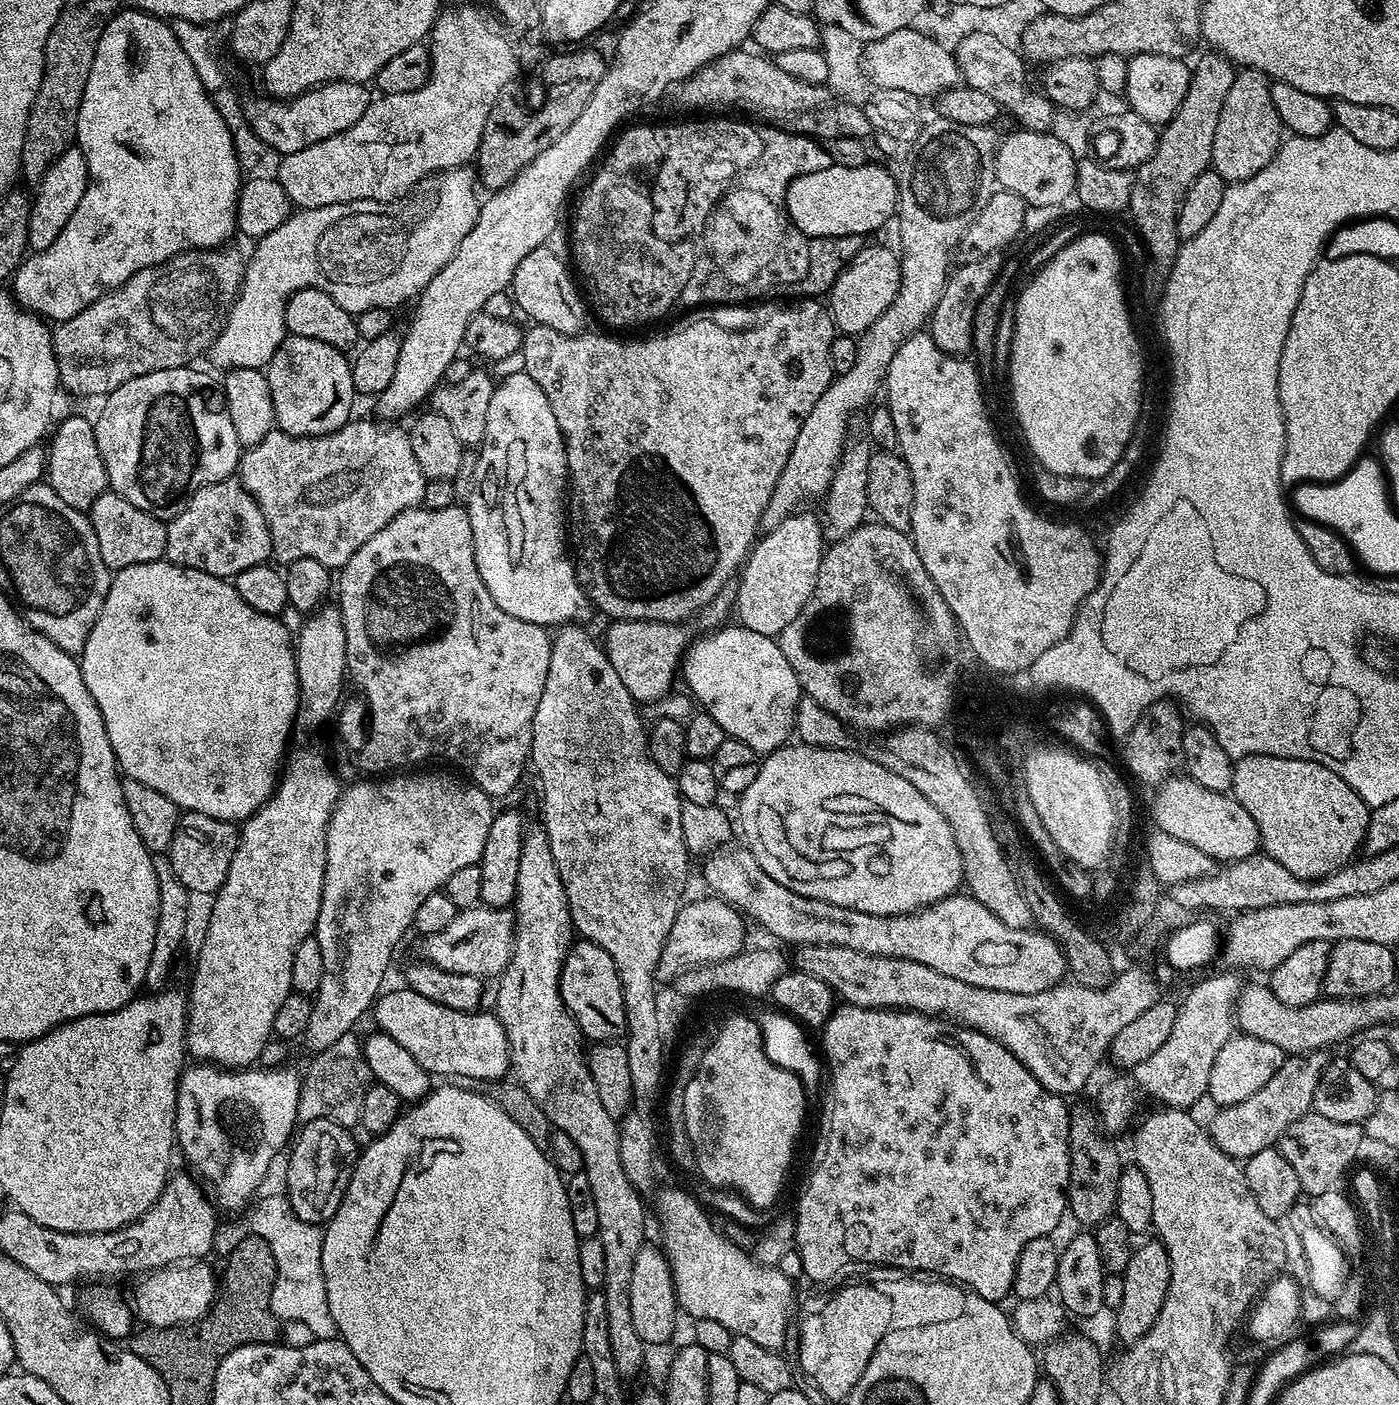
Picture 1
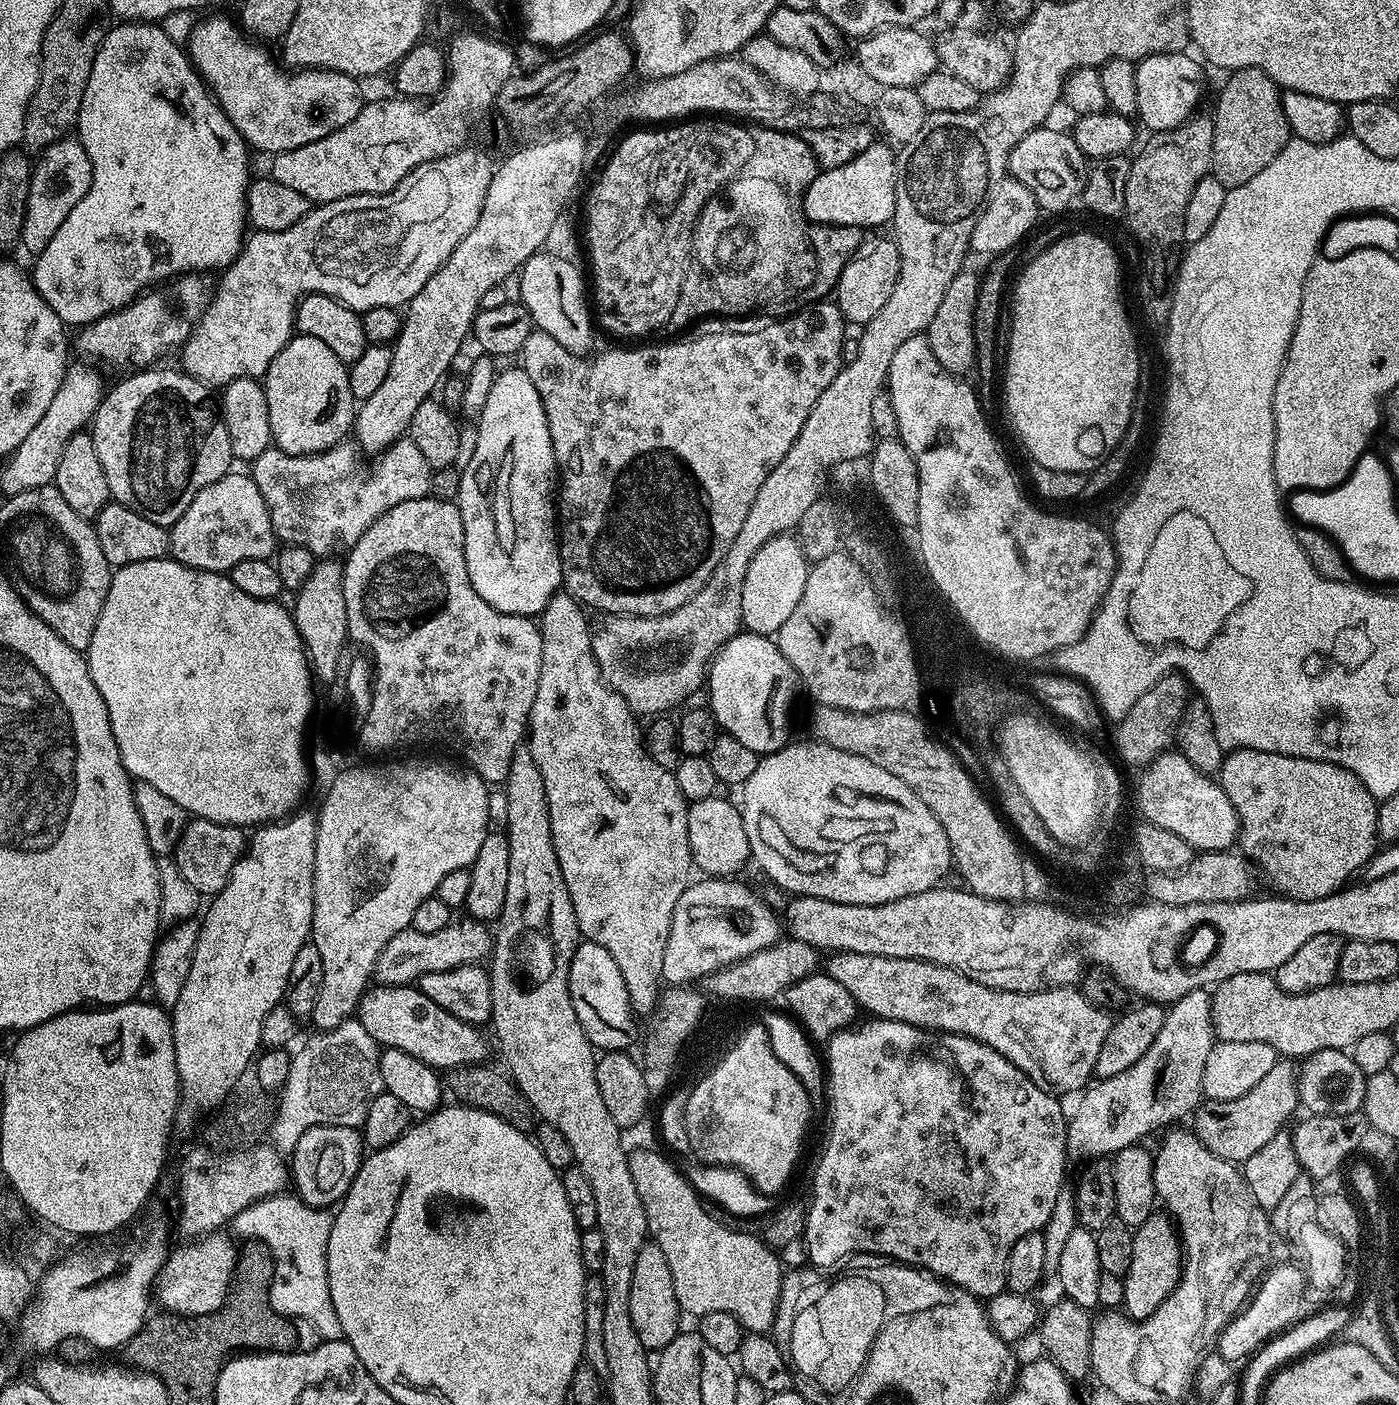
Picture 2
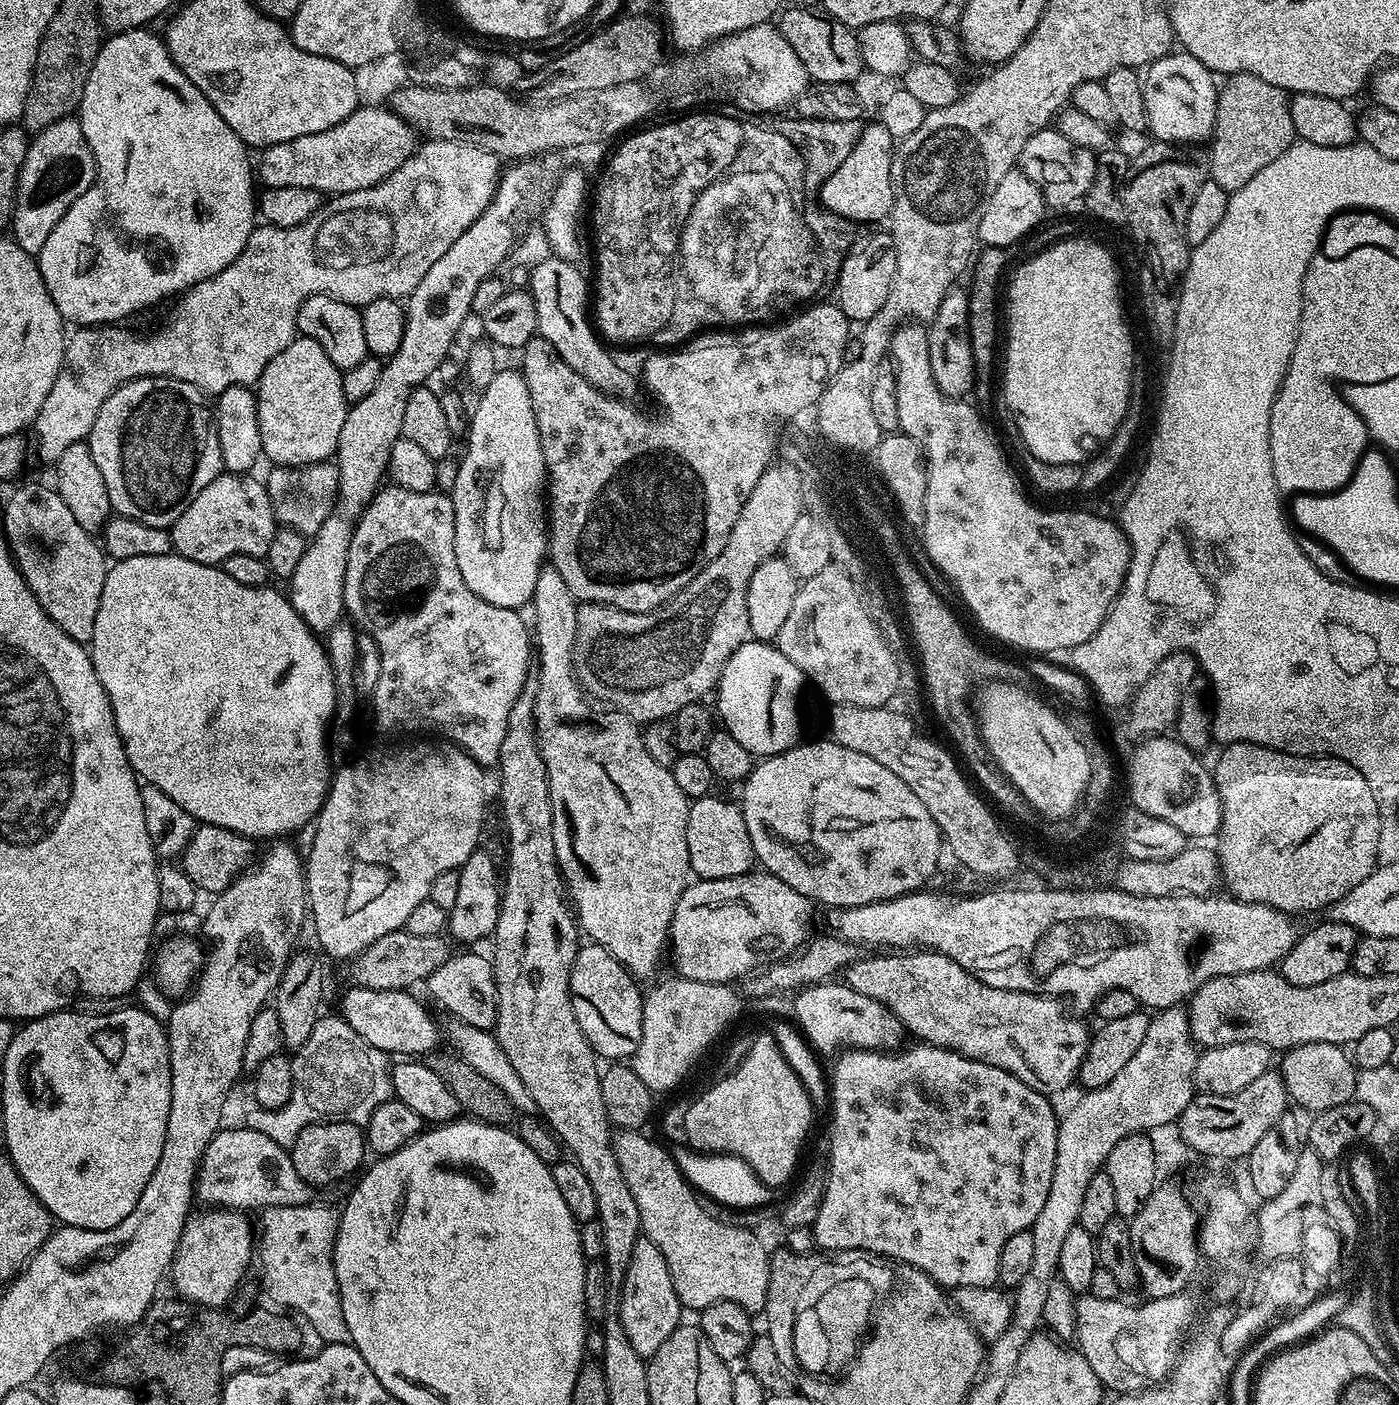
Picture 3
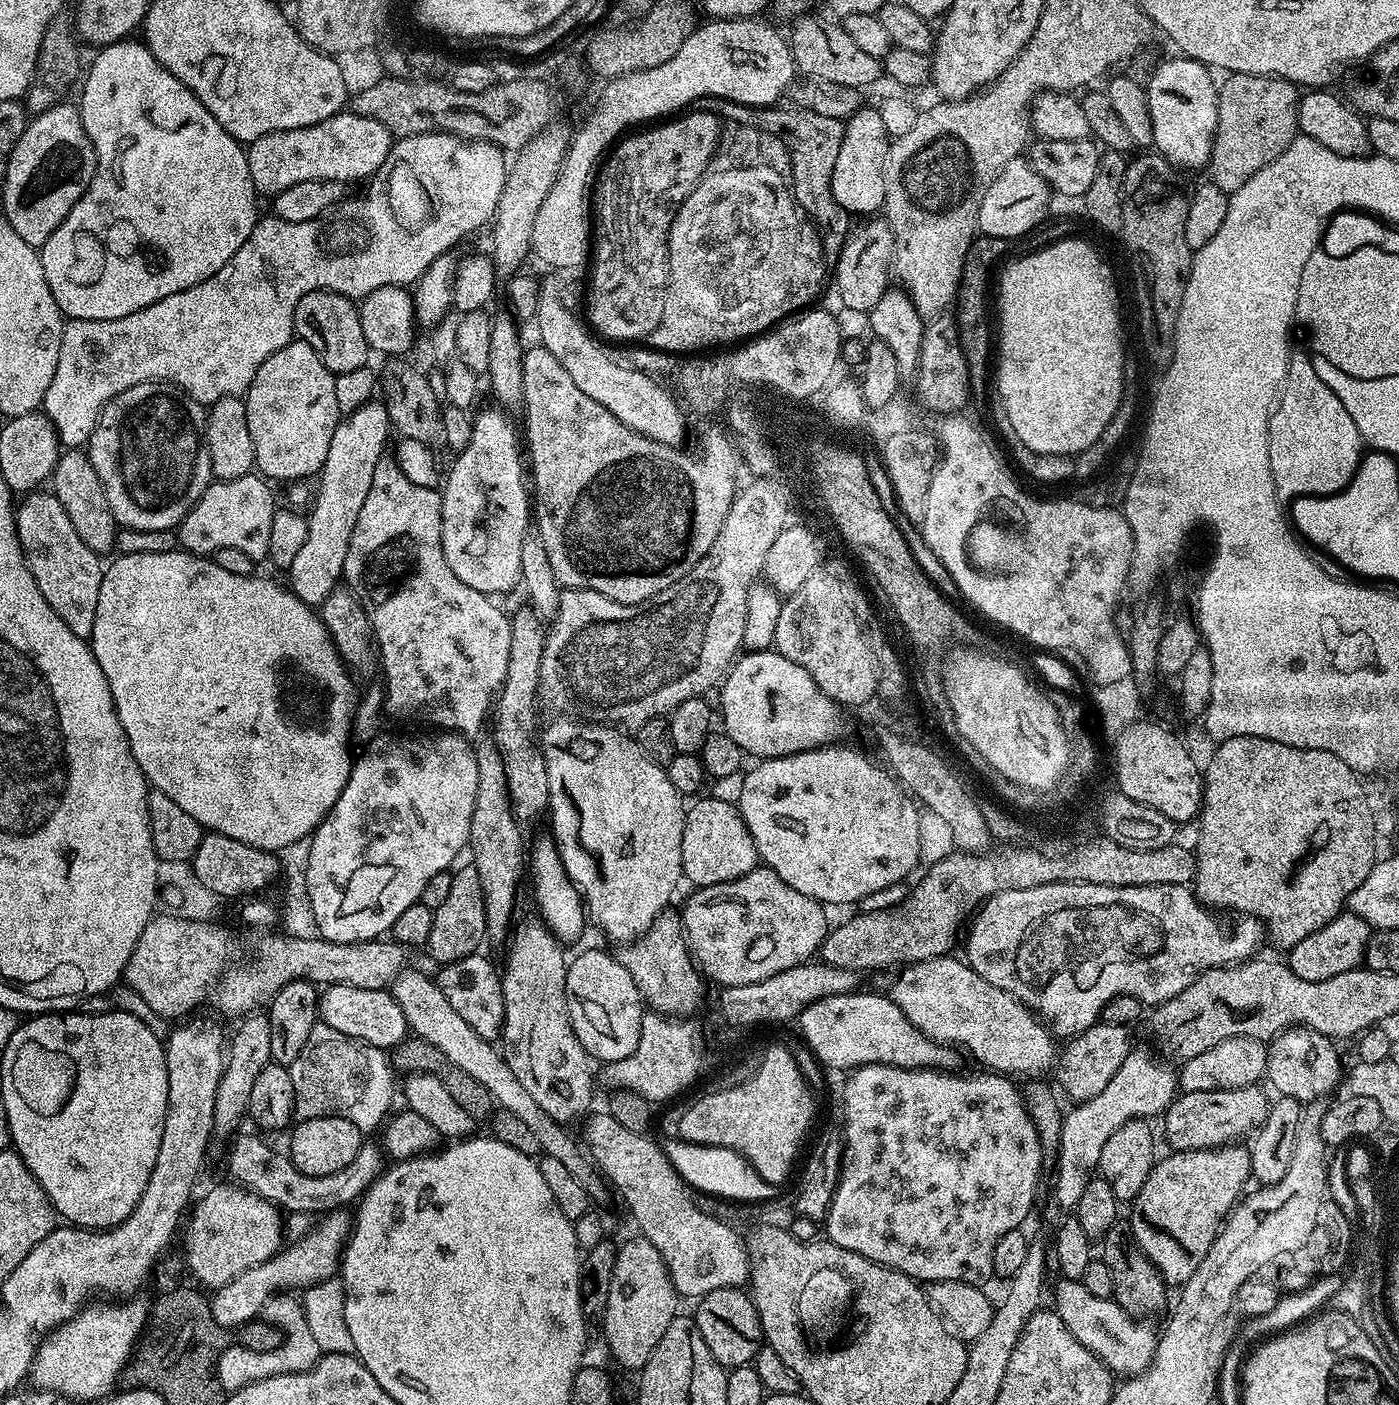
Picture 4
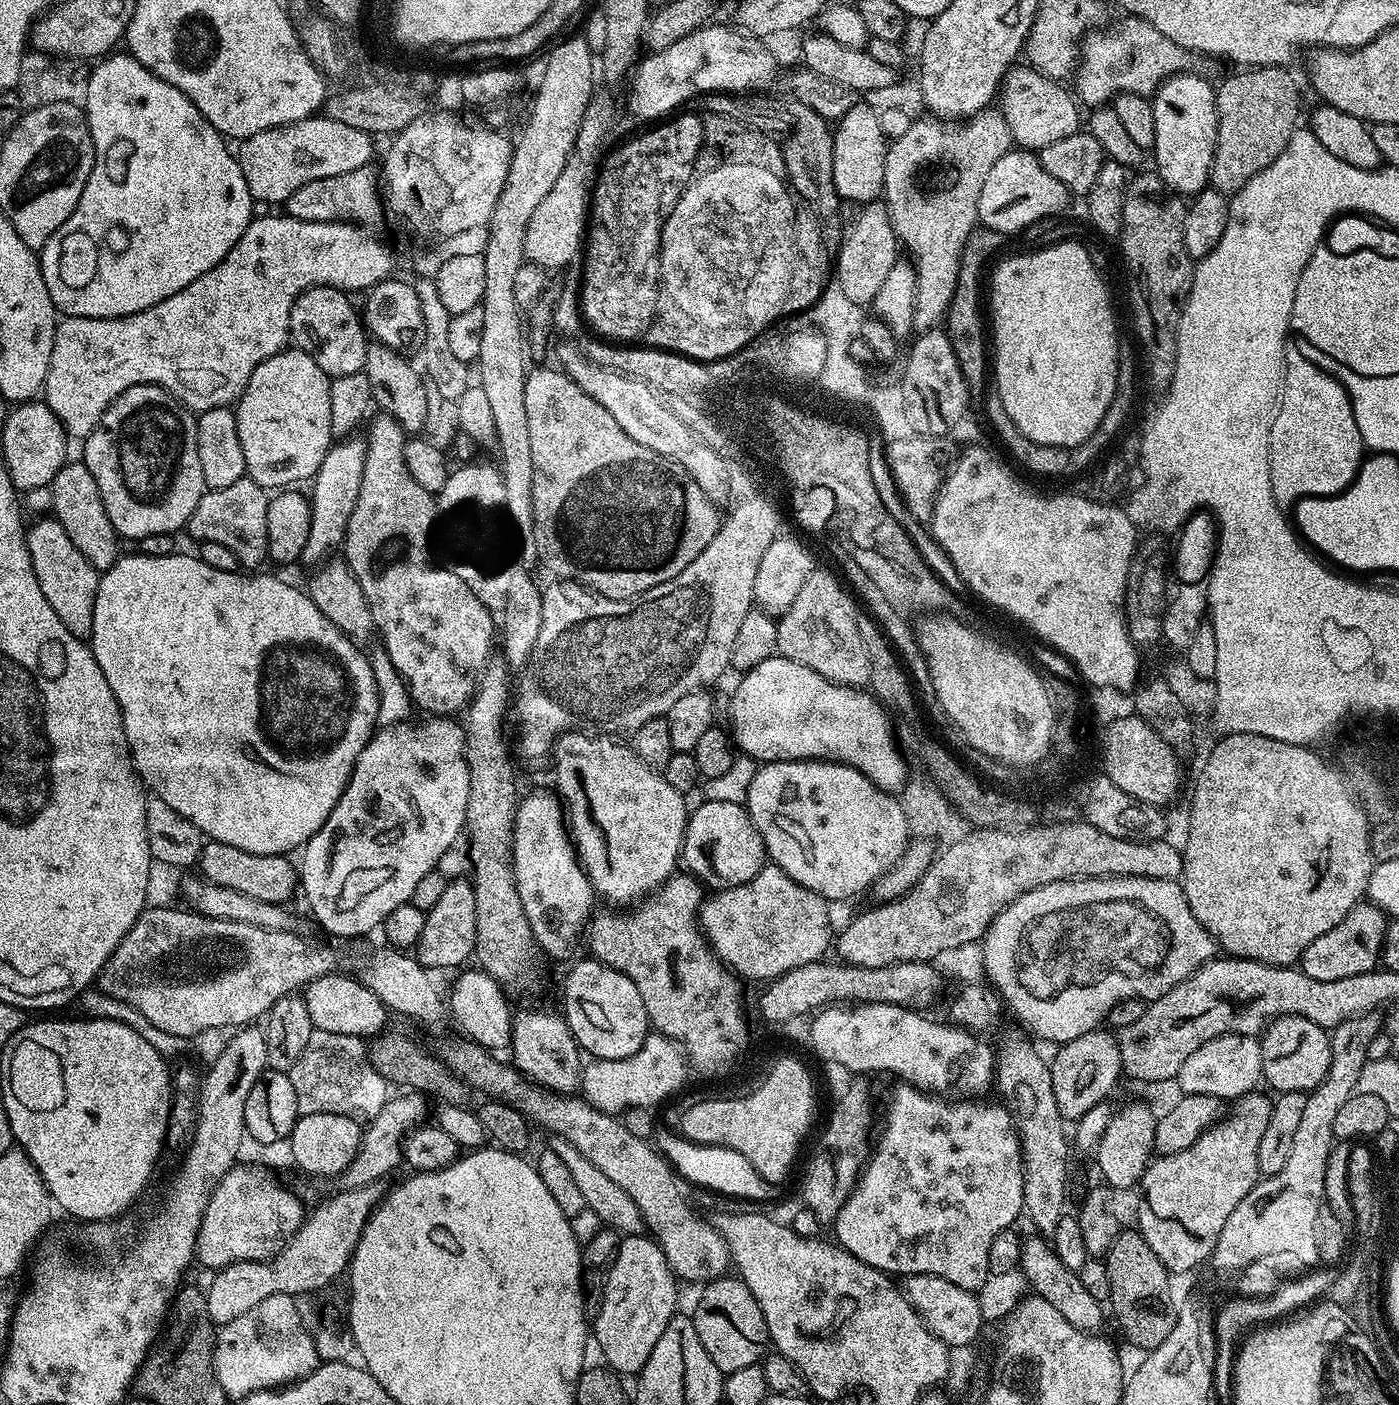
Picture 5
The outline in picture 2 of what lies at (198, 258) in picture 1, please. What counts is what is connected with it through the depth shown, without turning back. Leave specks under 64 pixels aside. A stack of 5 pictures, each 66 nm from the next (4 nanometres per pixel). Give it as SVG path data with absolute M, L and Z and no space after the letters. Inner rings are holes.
M181 274L151 290L145 290L131 300L124 308L119 308L117 312L106 314L102 318L93 321L92 324L83 325L79 329L80 337L74 340L74 348L81 352L83 359L88 362L101 360L104 364L109 364L112 368L128 368L132 370L144 370L155 365L163 358L167 352L175 353L184 347L188 341L188 335L192 328L200 320L200 315L206 310L209 300L214 291L213 281L208 281L209 277L204 274Z

